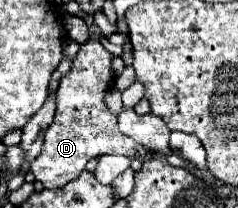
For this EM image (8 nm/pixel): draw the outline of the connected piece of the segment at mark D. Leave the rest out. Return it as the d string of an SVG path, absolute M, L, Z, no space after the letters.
M89 39L81 45L79 53L73 59L73 69L61 79L57 91L57 109L55 119L45 133L43 151L31 163L31 173L37 181L43 183L45 189L63 187L73 181L87 165L87 161L101 157L101 155L125 155L145 157L151 153L145 145L135 143L131 137L123 135L117 127L117 117L105 105L105 91L113 87L113 73L111 73L113 55L101 47L99 41Z

